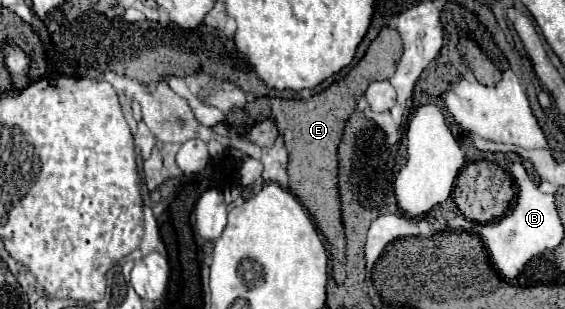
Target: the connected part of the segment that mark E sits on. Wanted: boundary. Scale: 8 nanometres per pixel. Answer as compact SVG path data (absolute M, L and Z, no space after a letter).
M382 28L376 40L368 46L364 58L348 72L348 76L334 82L320 94L308 100L280 100L272 98L272 116L286 142L290 156L288 176L292 194L304 204L304 208L314 218L320 232L326 236L332 254L332 278L342 284L346 278L346 256L344 256L344 226L340 218L340 196L338 196L338 158L336 148L342 138L342 130L356 108L356 100L366 92L368 84L374 80L388 80L396 72L396 62L402 54L400 34L394 28Z

